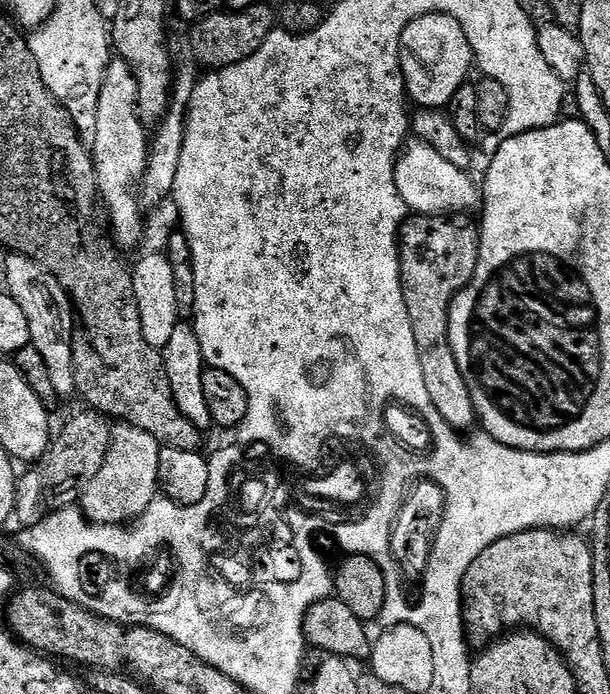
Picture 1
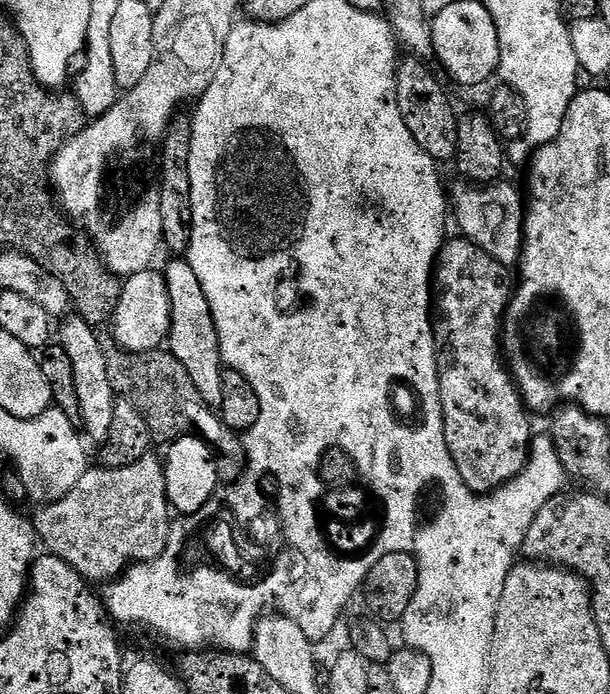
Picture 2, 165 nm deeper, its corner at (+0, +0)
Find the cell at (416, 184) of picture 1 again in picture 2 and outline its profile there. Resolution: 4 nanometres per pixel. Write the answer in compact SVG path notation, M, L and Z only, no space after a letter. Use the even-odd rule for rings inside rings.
M503 182L489 183L487 186L464 186L454 200L454 216L456 224L460 227L459 235L465 240L474 242L490 258L509 266L519 261L524 251L524 217L526 204L516 193L512 184Z

